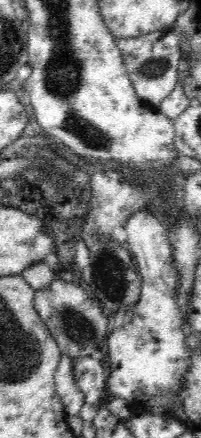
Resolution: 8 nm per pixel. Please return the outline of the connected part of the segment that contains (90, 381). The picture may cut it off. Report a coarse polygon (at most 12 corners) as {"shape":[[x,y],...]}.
{"shape":[[88,356],[74,363],[85,402],[98,404],[107,390],[102,361]]}

